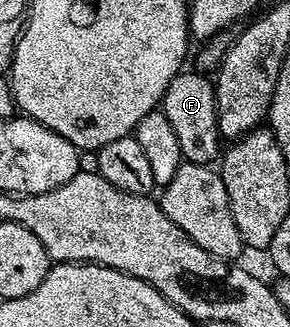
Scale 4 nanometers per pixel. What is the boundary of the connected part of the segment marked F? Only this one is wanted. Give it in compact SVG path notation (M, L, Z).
M182 71L177 74L175 79L171 79L171 83L165 92L163 112L167 115L167 120L171 123L171 128L174 129L175 135L179 138L182 158L196 165L212 166L218 160L219 154L223 149L223 138L217 126L217 91L214 82L210 78L208 81L205 78L208 76L204 72L192 72Z

